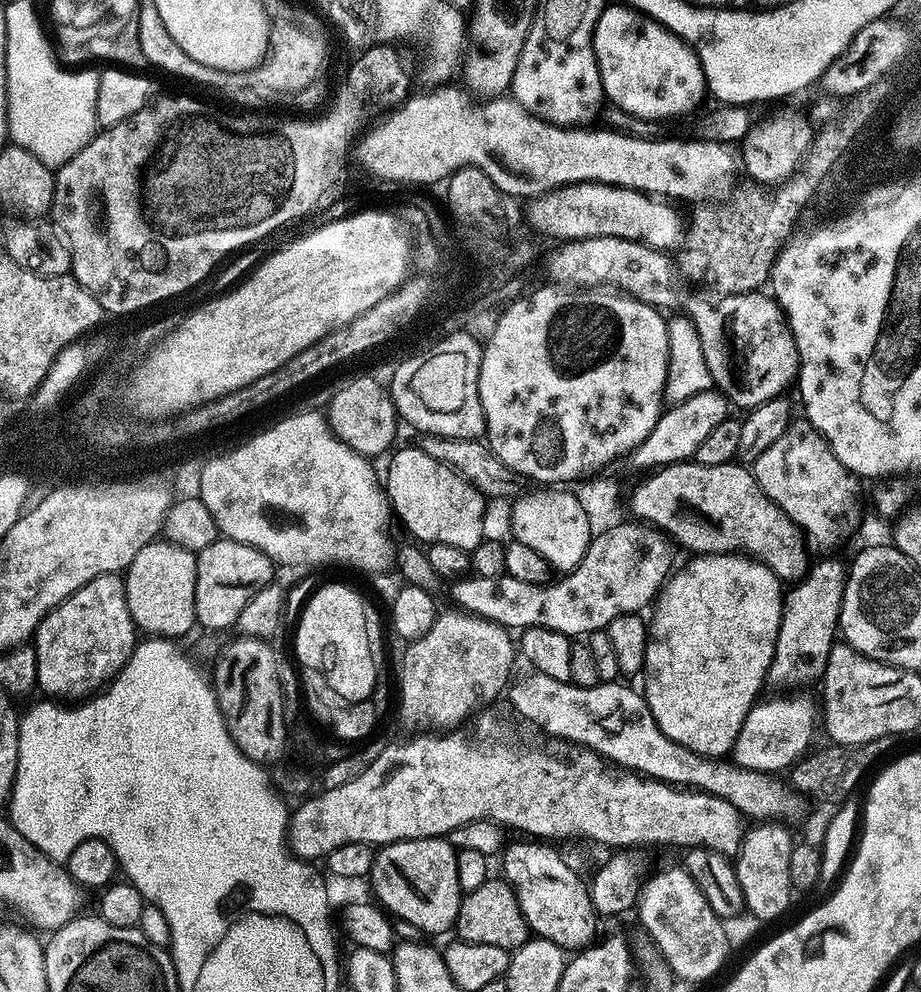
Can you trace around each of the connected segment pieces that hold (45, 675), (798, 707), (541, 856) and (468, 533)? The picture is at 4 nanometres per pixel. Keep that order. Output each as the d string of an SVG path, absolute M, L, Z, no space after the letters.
M119 575L99 576L86 586L82 586L70 598L66 598L59 606L53 608L41 620L34 633L34 647L37 656L37 685L39 691L45 692L48 698L64 698L60 696L87 697L97 690L103 689L113 676L132 656L138 643L138 629L132 621L132 615L126 602L124 581Z
M776 698L753 704L748 711L748 717L742 722L742 730L738 738L732 743L731 759L740 768L749 768L750 771L763 774L780 774L780 771L791 769L798 760L809 751L808 739L812 736L812 708L804 700L796 698Z
M528 842L532 844L514 844L512 843L507 847L507 850L503 853L502 861L504 860L504 872L502 872L503 879L507 880L509 884L511 884L512 889L516 892L516 897L520 902L520 909L522 910L522 914L526 918L526 922L528 923L529 929L540 938L548 939L552 941L552 943L558 945L558 947L562 948L568 952L574 952L577 950L583 950L589 947L596 939L598 932L598 922L600 922L599 915L596 911L596 908L593 906L591 891L589 885L579 877L581 876L568 862L552 848L548 848L546 846L538 846L536 842Z
M418 446L397 447L388 464L386 491L393 511L400 515L408 532L425 545L445 544L465 550L476 549L486 539L484 533L484 503L486 497L472 481L450 467L430 458Z

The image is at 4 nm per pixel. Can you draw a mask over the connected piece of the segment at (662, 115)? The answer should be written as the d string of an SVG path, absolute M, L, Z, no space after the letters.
M609 3L592 36L607 99L640 120L668 120L694 111L709 91L696 49L657 20L624 4Z

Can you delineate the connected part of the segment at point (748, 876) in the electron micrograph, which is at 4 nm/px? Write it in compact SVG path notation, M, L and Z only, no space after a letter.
M764 822L754 827L745 833L734 867L747 911L761 923L768 924L787 910L794 895L790 863L794 840L787 832L788 828L778 822Z

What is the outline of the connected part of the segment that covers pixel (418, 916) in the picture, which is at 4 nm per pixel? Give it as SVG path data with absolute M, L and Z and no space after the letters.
M439 836L399 840L383 845L376 852L376 861L372 863L370 873L372 888L377 896L375 899L397 921L405 920L420 932L451 933L460 913L462 899L456 853L457 849Z

